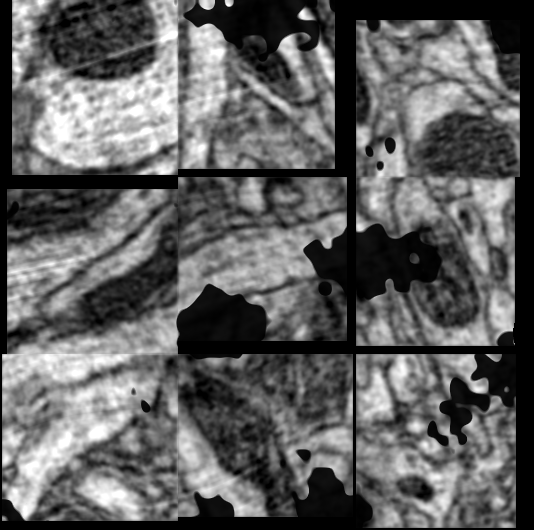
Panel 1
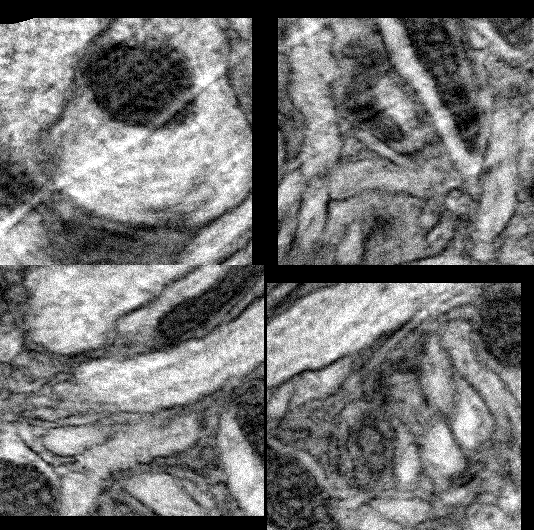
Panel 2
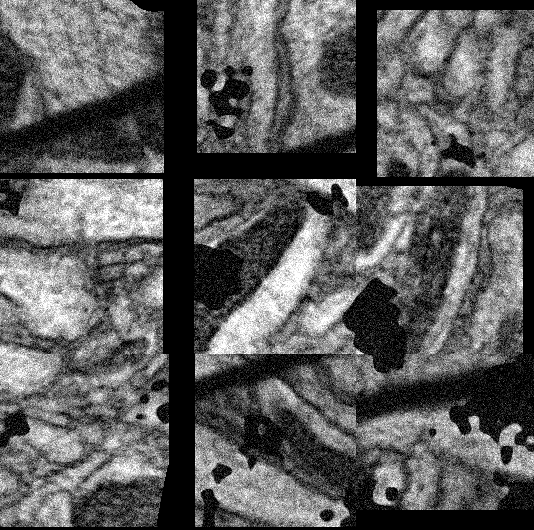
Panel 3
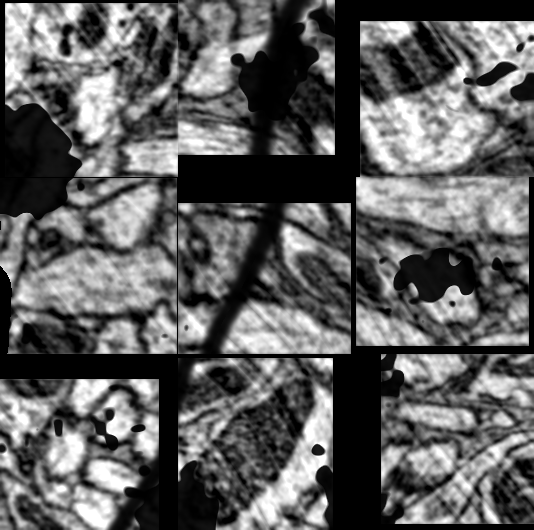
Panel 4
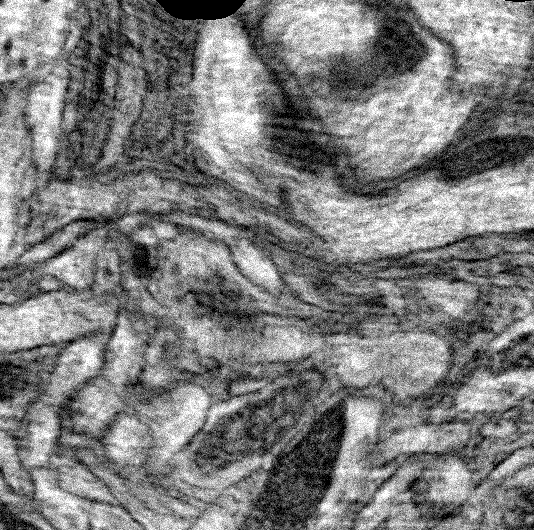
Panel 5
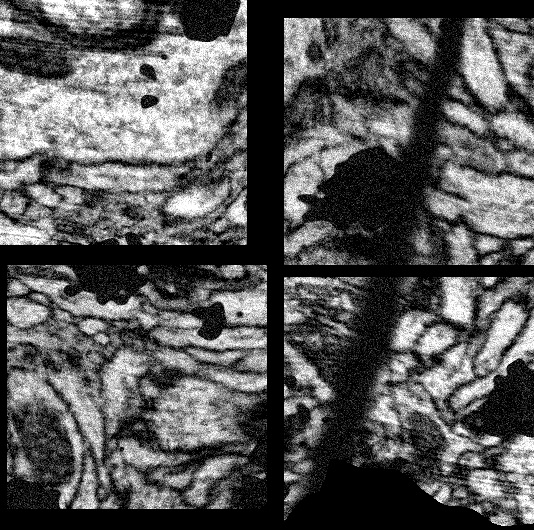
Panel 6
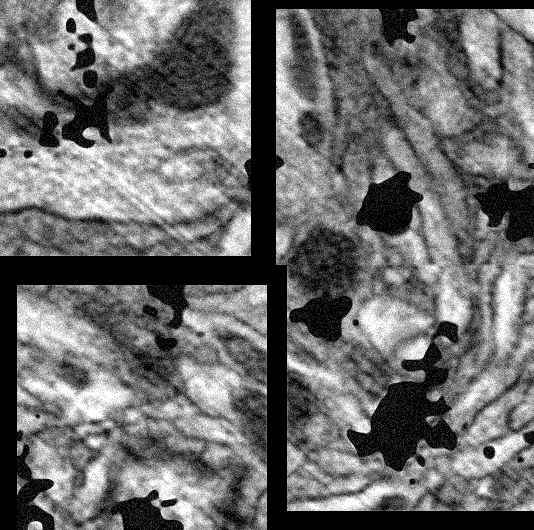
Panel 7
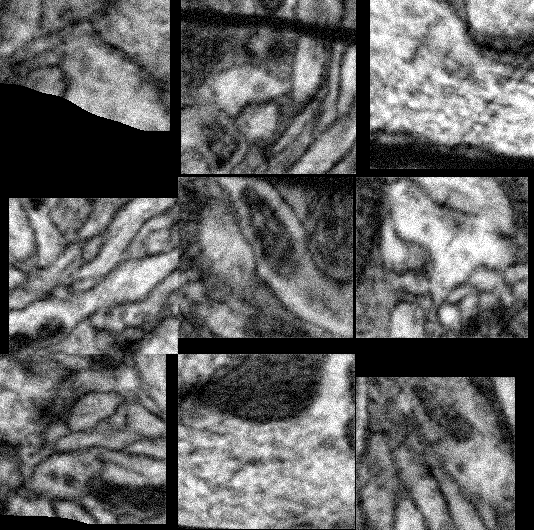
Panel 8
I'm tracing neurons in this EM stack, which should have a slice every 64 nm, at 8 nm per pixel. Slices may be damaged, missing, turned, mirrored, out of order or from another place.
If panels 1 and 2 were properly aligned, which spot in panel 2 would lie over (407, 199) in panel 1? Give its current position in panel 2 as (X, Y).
(512, 254)

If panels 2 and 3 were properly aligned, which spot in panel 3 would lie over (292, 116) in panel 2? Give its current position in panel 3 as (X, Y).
(255, 120)

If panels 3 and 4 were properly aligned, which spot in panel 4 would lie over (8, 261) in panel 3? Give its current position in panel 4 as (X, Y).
(403, 239)

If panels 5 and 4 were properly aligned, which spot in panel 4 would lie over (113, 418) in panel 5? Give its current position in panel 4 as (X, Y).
(144, 414)

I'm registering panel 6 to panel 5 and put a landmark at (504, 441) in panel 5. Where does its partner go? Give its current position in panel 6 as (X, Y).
(67, 338)

